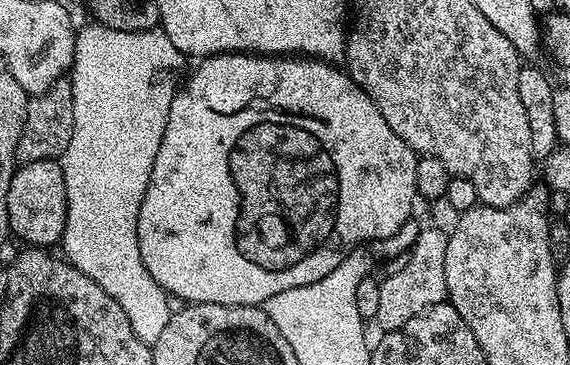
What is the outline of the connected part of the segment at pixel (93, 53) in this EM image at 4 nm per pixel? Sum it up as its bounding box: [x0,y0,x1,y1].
[59,22,187,345]

